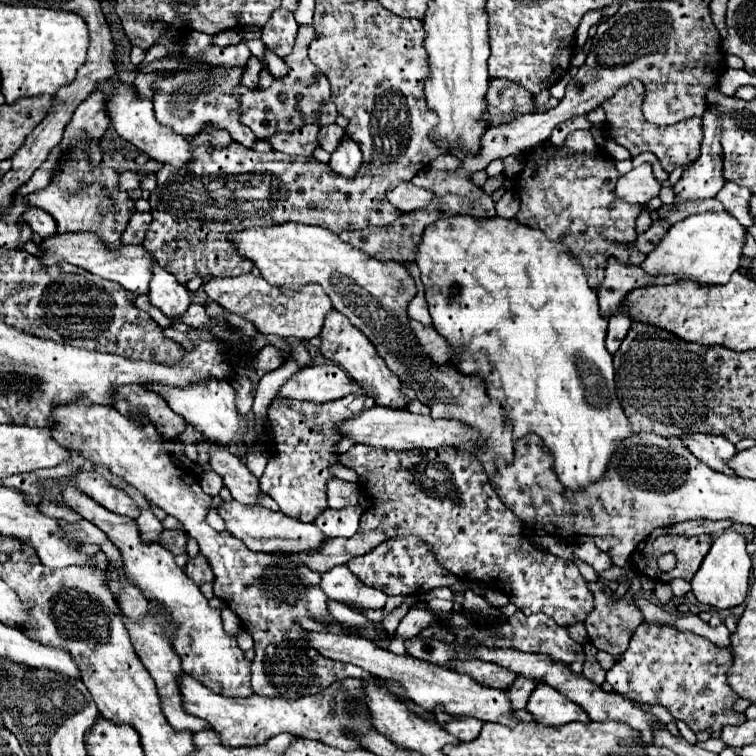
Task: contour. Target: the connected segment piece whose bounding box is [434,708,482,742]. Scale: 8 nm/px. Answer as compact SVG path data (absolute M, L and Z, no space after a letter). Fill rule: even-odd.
M436 708L434 716L444 726L446 732L454 734L462 742L474 740L480 734L480 728L482 728L480 720L474 720L474 718L454 718L454 716L448 716L448 712L440 712L440 708Z

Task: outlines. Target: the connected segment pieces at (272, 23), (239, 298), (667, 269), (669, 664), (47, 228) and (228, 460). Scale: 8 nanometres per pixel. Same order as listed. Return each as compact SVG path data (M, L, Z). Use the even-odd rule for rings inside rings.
M278 8L272 14L272 20L268 20L268 24L262 28L262 38L260 40L278 58L286 58L292 52L296 32L298 32L298 22L294 20L294 16L288 10Z
M242 274L236 278L212 278L202 288L208 294L208 298L218 302L228 312L238 314L244 320L252 322L258 332L278 334L282 338L294 336L294 338L304 340L304 338L318 336L322 330L324 318L328 310L332 308L330 298L316 284L304 286L300 292L294 292L294 290L272 286L264 278L258 278L254 274Z
M728 212L694 214L682 222L676 222L662 238L662 242L646 256L640 268L644 268L648 276L672 274L680 280L692 280L700 286L726 284L732 272L738 270L744 236L746 236L746 228Z
M642 622L632 640L630 640L630 648L616 660L616 664L608 670L606 674L606 682L612 684L614 692L628 696L636 702L642 704L650 704L650 706L664 706L676 720L682 720L688 724L688 728L692 732L710 732L710 734L720 734L720 730L728 724L738 726L746 720L744 714L734 710L734 702L738 698L736 692L732 692L732 688L726 682L726 674L728 668L732 666L732 654L726 648L718 648L714 646L710 640L696 636L692 632L682 632L676 630L670 624L654 624L654 622Z
M28 208L22 218L40 238L48 238L56 234L56 220L52 220L52 216L48 216L48 212L40 208Z
M212 444L212 456L210 464L212 470L218 472L224 478L224 484L232 492L232 498L238 500L240 504L260 504L260 484L258 478L246 468L246 464L240 458L234 456L224 456L216 444Z

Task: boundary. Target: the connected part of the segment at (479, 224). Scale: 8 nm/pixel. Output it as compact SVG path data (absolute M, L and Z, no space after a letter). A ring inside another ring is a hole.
M462 214L442 218L424 230L422 242L416 252L416 264L422 274L422 284L426 288L426 302L428 302L430 316L434 320L434 328L452 344L452 350L458 354L452 358L452 362L456 364L456 368L462 374L478 374L486 380L488 396L496 398L502 404L502 408L508 412L508 420L514 430L514 442L518 438L526 436L528 432L538 434L544 440L544 444L550 448L550 452L554 454L554 470L558 474L558 480L566 488L578 490L578 488L586 488L588 484L596 482L606 472L606 466L608 466L610 456L616 450L618 442L632 436L632 430L630 430L628 418L616 398L612 356L608 354L608 350L604 346L608 320L598 310L598 298L596 298L596 292L586 282L584 266L578 264L578 260L568 252L568 248L564 248L564 244L548 240L546 234L536 228L528 228L528 226L518 224L516 220L506 220L500 216L472 218L472 216L462 216Z

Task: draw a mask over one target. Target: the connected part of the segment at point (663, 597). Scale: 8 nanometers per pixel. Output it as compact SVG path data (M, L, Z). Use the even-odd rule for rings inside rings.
M656 582L654 594L656 594L658 602L662 602L662 604L668 604L668 602L674 598L674 594L672 594L672 590L670 590L670 584L664 584L664 582Z

